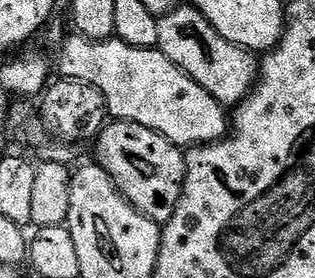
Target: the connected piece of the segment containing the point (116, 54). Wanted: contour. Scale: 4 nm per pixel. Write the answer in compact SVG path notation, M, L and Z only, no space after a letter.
M70 34L61 44L55 68L69 80L90 84L94 88L90 89L103 101L104 111L109 111L113 120L139 122L139 126L163 134L172 144L216 144L230 131L226 105L211 98L195 78L183 74L183 70L157 48L127 46L127 42L116 38L88 40L85 36Z

